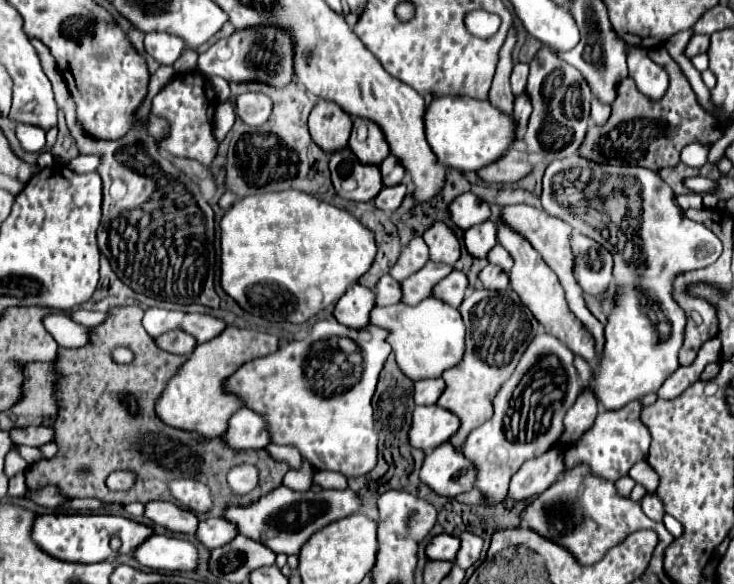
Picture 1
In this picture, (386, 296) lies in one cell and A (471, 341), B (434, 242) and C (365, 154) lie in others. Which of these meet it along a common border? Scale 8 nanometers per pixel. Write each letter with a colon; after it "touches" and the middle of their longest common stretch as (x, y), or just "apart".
A: apart
B: apart
C: apart

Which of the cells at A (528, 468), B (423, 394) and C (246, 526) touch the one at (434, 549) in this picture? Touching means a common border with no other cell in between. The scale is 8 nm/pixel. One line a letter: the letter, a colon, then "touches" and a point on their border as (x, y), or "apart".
A: apart
B: apart
C: apart

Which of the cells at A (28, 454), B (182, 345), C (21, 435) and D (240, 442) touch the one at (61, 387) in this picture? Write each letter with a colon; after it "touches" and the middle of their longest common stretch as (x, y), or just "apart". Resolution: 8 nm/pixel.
A: touches (36, 461)
B: touches (166, 350)
C: touches (53, 432)
D: touches (235, 450)

